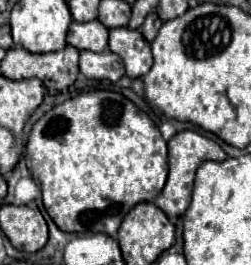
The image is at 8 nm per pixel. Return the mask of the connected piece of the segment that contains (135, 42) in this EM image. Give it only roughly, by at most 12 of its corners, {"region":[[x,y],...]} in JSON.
{"region":[[110,29],[108,47],[122,57],[128,77],[152,67],[150,43],[140,31]]}

